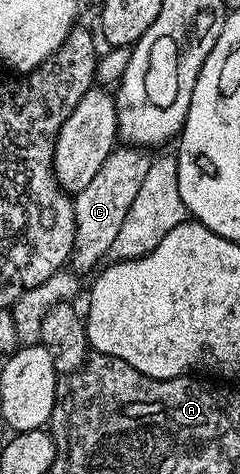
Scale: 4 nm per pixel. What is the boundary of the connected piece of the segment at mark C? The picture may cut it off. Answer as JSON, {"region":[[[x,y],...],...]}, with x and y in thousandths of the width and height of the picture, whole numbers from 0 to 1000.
{"region":[[[479,310],[433,335],[417,361],[350,395],[350,403],[304,409],[308,460],[308,523],[300,532],[304,557],[342,568],[375,568],[388,559],[429,557],[425,540],[454,536],[483,487],[517,470],[517,454],[533,454],[533,437],[550,437],[550,420],[583,411],[583,395],[600,386],[600,369],[617,369],[617,352],[633,338],[629,325],[592,310]]]}

